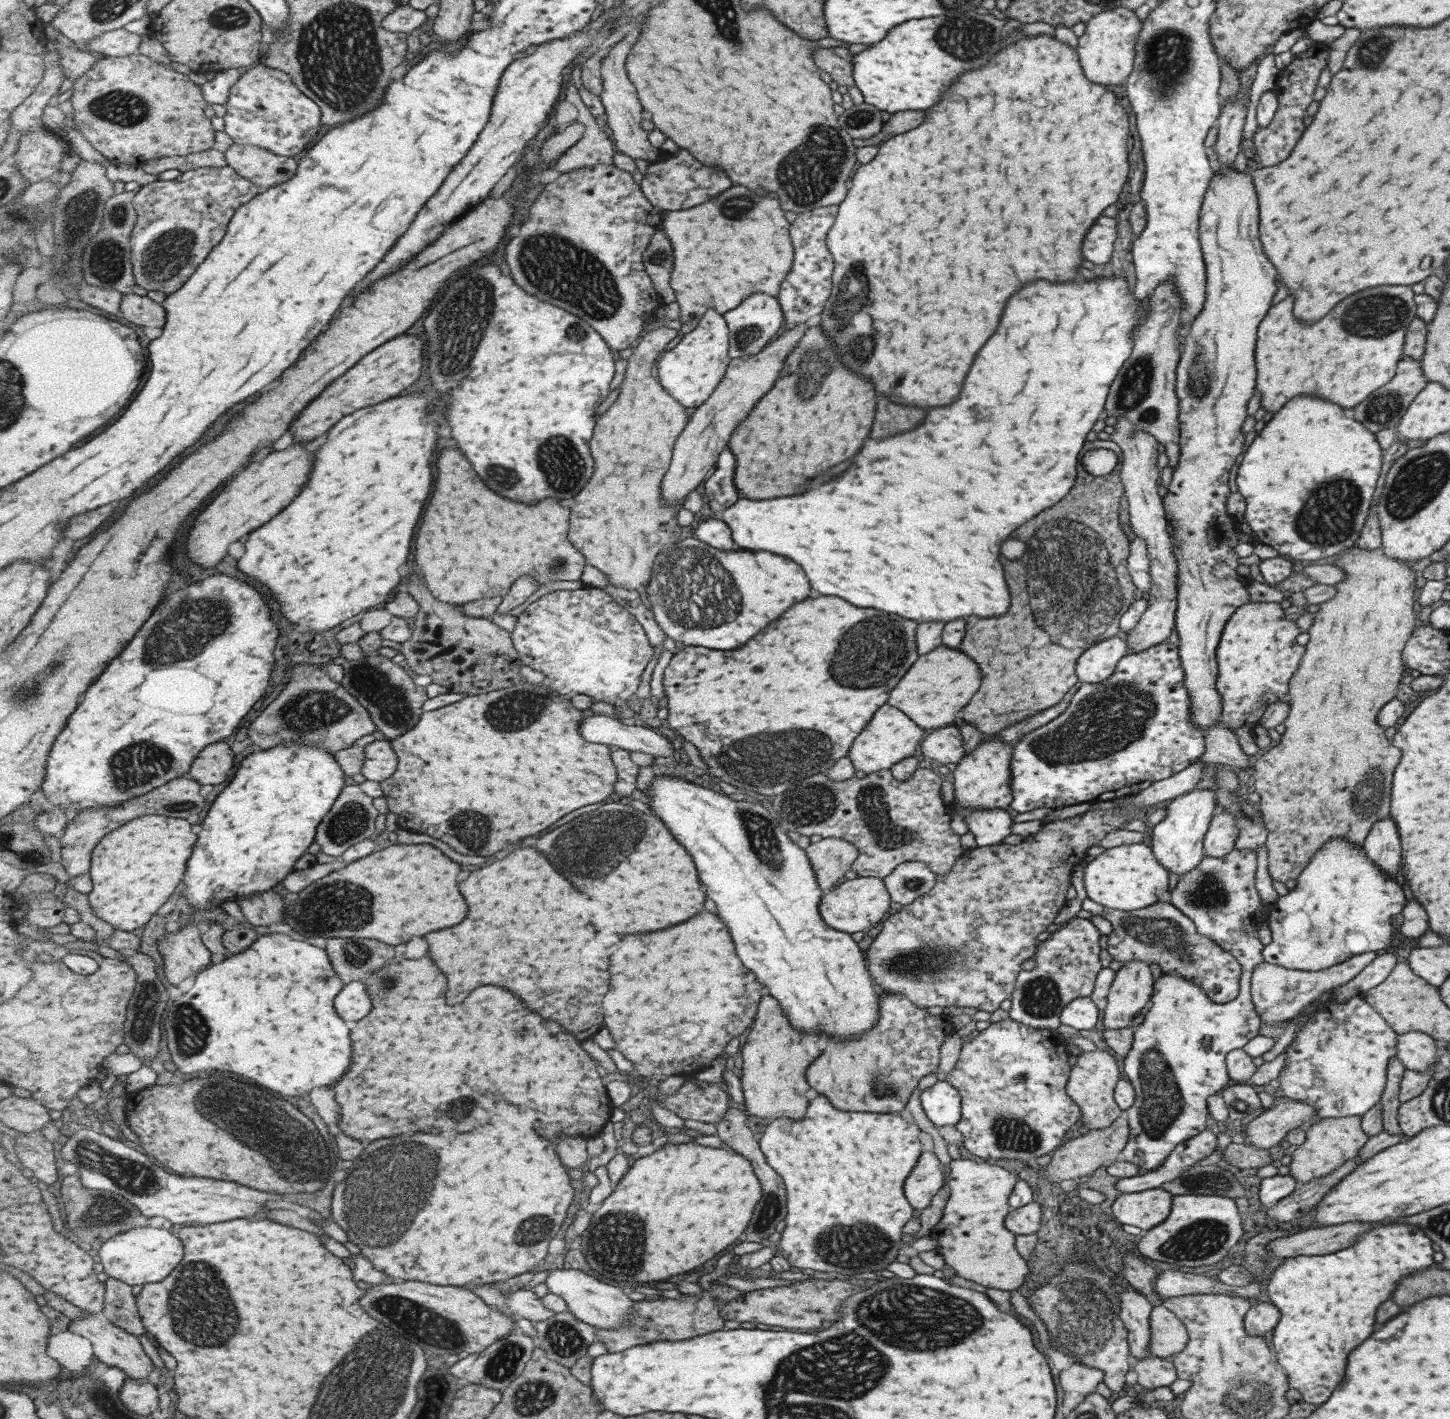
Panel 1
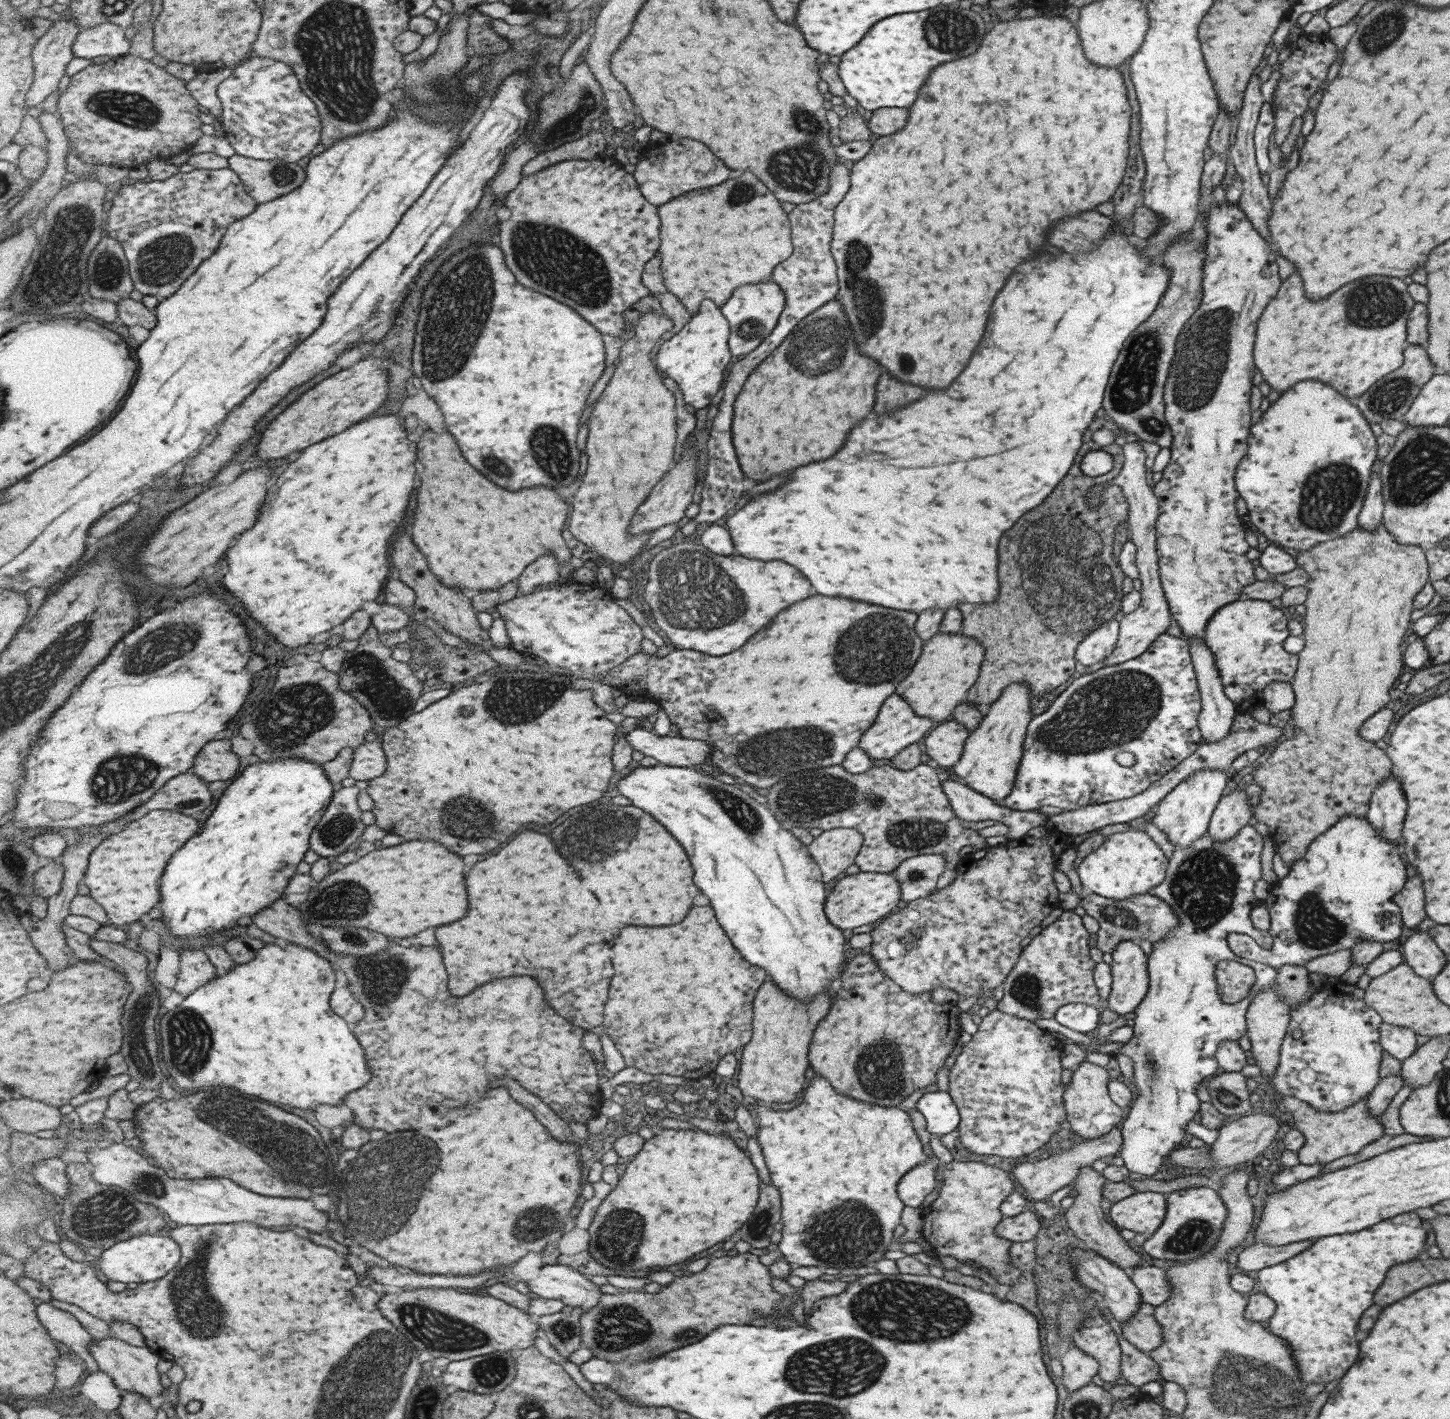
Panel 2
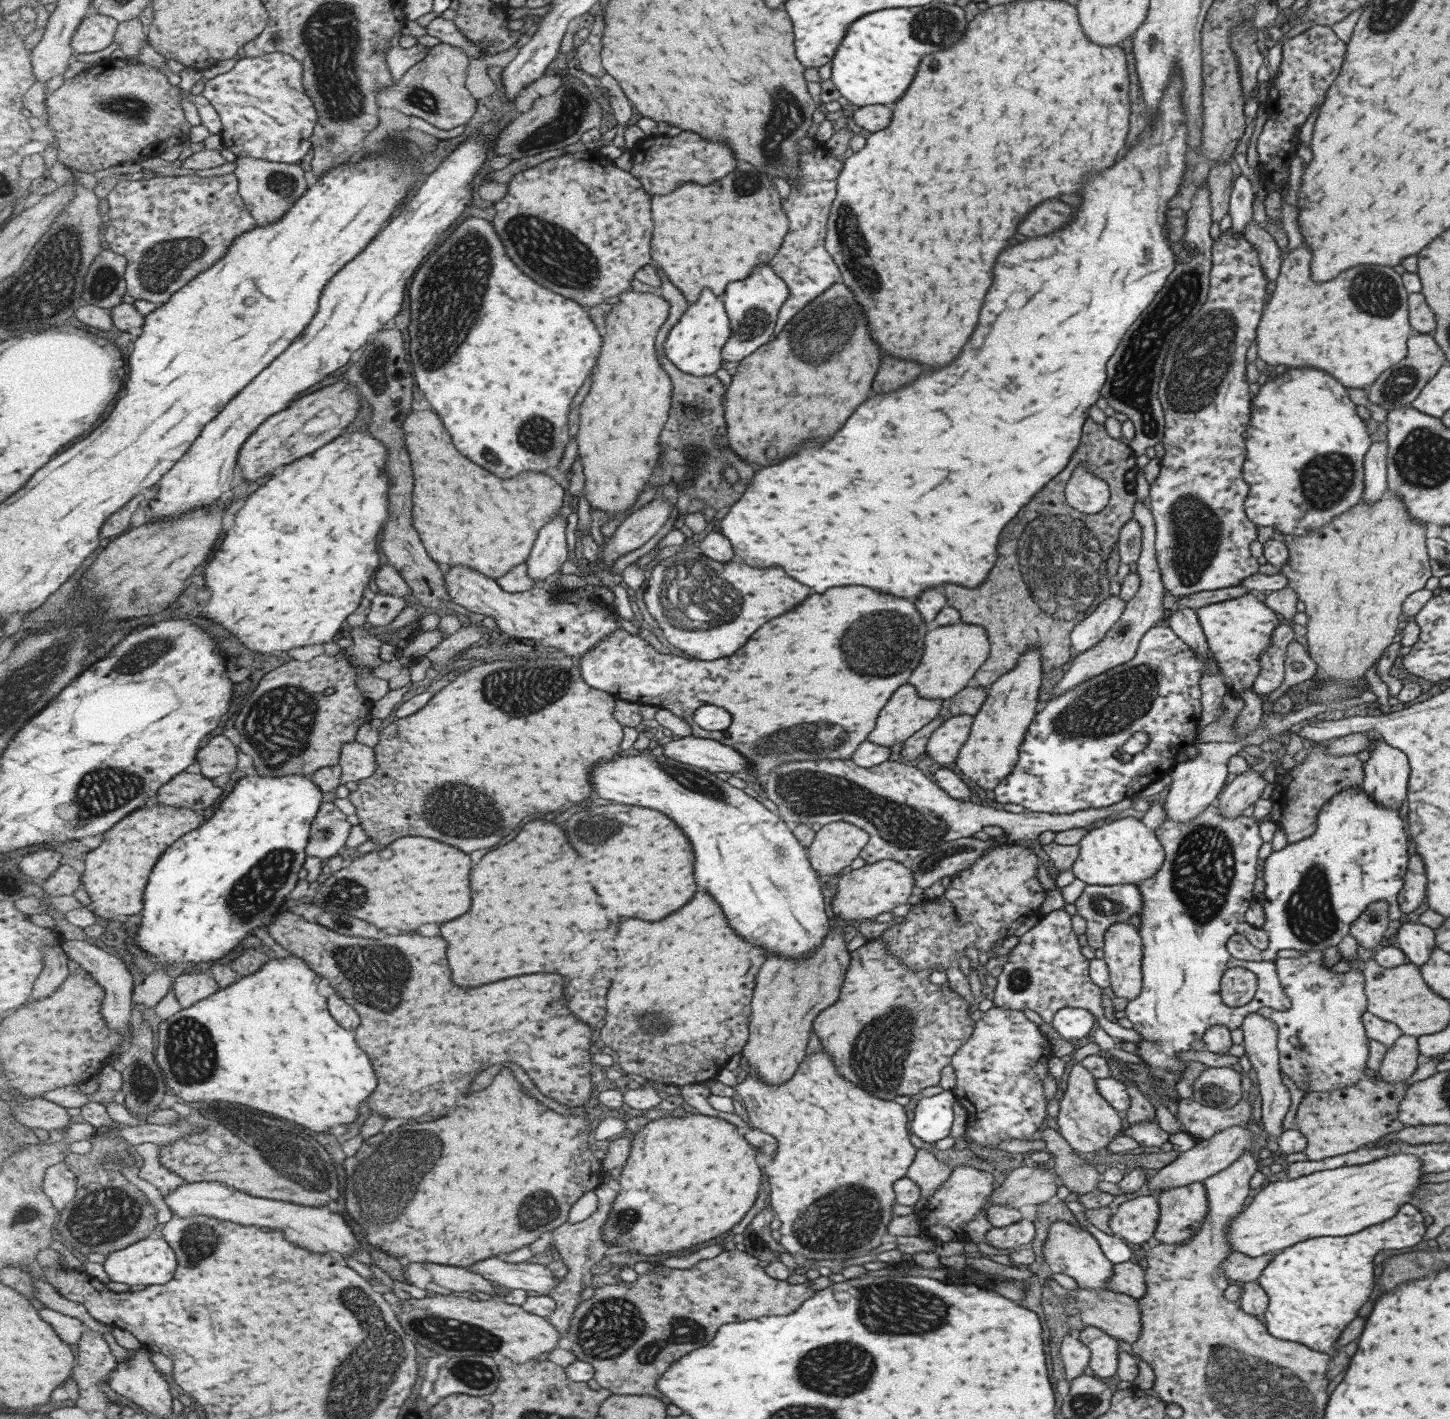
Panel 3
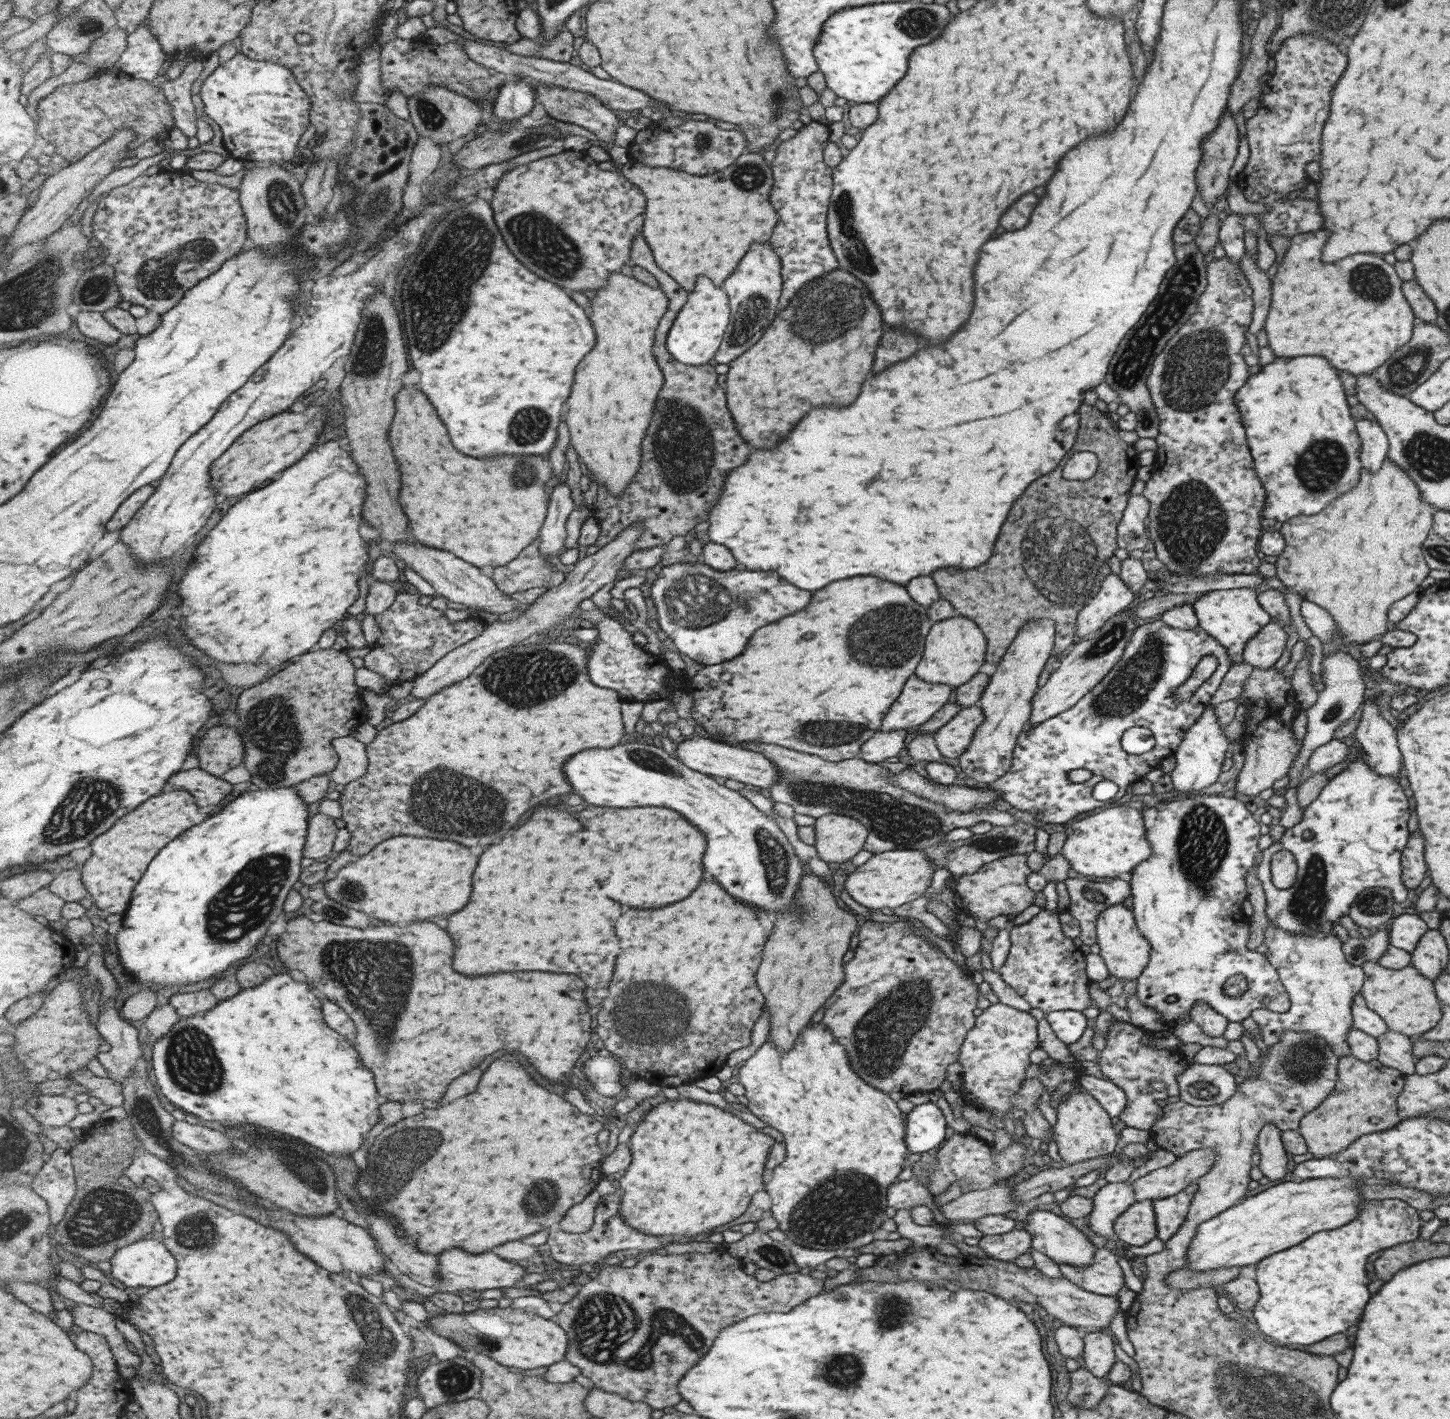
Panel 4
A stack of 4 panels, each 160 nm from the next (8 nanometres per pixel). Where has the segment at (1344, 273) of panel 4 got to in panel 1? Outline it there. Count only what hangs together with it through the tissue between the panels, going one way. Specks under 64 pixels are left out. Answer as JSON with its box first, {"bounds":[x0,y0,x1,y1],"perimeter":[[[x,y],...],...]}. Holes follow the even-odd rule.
{"bounds":[1254,286,1416,413],"perimeter":[[[1409,286],[1365,288],[1343,298],[1325,318],[1309,326],[1293,318],[1293,296],[1271,306],[1257,325],[1254,344],[1255,390],[1261,394],[1261,406],[1267,412],[1277,412],[1289,398],[1307,392],[1331,400],[1350,413],[1349,408],[1395,374],[1396,364],[1403,356],[1406,328],[1416,316],[1413,295]]]}

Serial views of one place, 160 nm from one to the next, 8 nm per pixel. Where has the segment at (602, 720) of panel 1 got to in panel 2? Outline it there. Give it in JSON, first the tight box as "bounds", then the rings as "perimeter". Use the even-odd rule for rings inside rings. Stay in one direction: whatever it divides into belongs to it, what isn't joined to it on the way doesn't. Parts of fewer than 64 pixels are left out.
{"bounds":[624,723,712,766],"perimeter":[[[631,723],[624,726],[625,738],[635,750],[655,758],[659,763],[671,766],[701,766],[712,758],[711,744],[705,740],[654,735],[644,729],[637,729]]]}

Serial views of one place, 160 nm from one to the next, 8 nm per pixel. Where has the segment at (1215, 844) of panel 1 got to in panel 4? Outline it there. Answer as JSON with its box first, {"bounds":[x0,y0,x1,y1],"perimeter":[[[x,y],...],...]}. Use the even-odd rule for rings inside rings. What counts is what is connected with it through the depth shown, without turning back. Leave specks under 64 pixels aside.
{"bounds":[1234,666,1300,798],"perimeter":[[[1273,666],[1266,669],[1252,667],[1251,672],[1247,678],[1242,682],[1242,691],[1238,698],[1234,701],[1238,704],[1243,704],[1247,714],[1245,714],[1244,733],[1241,736],[1243,742],[1242,754],[1244,755],[1243,766],[1236,776],[1235,794],[1238,798],[1246,798],[1247,796],[1258,795],[1261,790],[1271,788],[1275,780],[1283,778],[1288,774],[1290,766],[1300,749],[1300,742],[1293,738],[1293,731],[1291,731],[1291,723],[1294,718],[1298,703],[1294,700],[1293,688],[1290,678],[1283,676],[1281,671],[1276,671]]]}

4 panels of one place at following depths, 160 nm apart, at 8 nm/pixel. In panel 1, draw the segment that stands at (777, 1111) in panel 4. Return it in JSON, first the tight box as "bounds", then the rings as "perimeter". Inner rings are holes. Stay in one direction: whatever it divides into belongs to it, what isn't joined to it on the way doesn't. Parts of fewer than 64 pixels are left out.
{"bounds":[757,1096,922,1276],"perimeter":[[[817,1096],[812,1100],[813,1102],[809,1102],[811,1106],[806,1108],[805,1114],[807,1116],[797,1120],[787,1117],[771,1119],[766,1122],[761,1134],[757,1136],[760,1151],[765,1157],[766,1163],[782,1178],[786,1192],[783,1220],[785,1228],[780,1232],[780,1239],[778,1240],[781,1255],[786,1258],[791,1266],[799,1269],[809,1268],[809,1270],[814,1270],[816,1274],[829,1272],[833,1275],[850,1276],[851,1274],[859,1274],[859,1272],[876,1273],[885,1269],[889,1263],[896,1261],[897,1250],[902,1246],[900,1241],[902,1237],[901,1228],[912,1218],[914,1208],[905,1200],[902,1186],[922,1151],[918,1140],[920,1130],[917,1125],[903,1120],[898,1113],[841,1112],[841,1110],[833,1108],[827,1102],[825,1096]]]}

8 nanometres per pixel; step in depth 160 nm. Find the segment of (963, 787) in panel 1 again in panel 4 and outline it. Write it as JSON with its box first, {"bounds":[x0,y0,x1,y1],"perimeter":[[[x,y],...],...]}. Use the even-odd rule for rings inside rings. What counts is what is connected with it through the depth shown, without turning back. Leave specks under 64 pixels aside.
{"bounds":[954,618,1054,785],"perimeter":[[[1038,618],[1024,622],[1016,630],[1016,635],[1012,638],[1006,651],[1000,656],[996,669],[988,677],[987,684],[976,702],[977,706],[982,710],[984,719],[975,729],[971,743],[963,754],[959,755],[954,764],[959,766],[959,773],[972,782],[983,782],[986,785],[997,780],[1011,766],[1011,755],[1017,736],[1027,728],[1026,724],[1031,707],[1030,700],[1037,688],[1037,678],[1041,674],[1041,668],[1045,664],[1045,660],[1050,656],[1050,650],[1054,645],[1054,624],[1052,619]]]}

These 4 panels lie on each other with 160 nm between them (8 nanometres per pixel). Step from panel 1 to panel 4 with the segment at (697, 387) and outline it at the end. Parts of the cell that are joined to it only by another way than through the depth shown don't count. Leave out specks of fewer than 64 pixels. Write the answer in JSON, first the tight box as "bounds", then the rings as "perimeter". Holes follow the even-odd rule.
{"bounds":[669,276,731,366],"perimeter":[[[701,276],[695,292],[688,293],[688,301],[669,331],[669,352],[685,365],[701,366],[714,363],[715,355],[718,354],[730,326],[731,313],[730,296],[725,288],[717,288],[711,278]]]}

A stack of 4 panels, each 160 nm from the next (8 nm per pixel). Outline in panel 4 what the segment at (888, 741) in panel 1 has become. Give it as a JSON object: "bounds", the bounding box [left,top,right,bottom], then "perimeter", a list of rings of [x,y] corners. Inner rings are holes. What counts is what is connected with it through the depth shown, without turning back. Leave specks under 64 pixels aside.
{"bounds":[879,676,953,732],"perimeter":[[[909,676],[899,698],[887,709],[883,715],[879,732],[901,732],[907,728],[913,728],[918,724],[924,723],[934,712],[937,712],[951,696],[953,688],[946,684],[931,684],[925,682],[917,676]]]}

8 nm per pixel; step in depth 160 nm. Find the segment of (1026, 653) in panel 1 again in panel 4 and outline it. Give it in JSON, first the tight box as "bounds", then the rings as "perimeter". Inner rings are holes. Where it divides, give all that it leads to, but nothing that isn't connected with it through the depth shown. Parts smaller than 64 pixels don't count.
{"bounds":[931,402,1141,664],"perimeter":[[[1082,402],[1078,408],[1078,417],[1079,426],[1074,443],[1059,464],[1049,474],[1033,480],[1031,486],[1015,500],[1015,504],[1011,504],[1007,520],[1001,524],[999,536],[995,540],[991,558],[973,570],[939,568],[935,574],[931,574],[940,598],[947,600],[959,615],[972,620],[983,633],[986,638],[984,662],[997,664],[1016,635],[1016,630],[1028,620],[1052,619],[1054,645],[1050,650],[1051,655],[1057,656],[1075,642],[1077,613],[1097,594],[1097,572],[1117,548],[1117,524],[1128,502],[1129,491],[1141,462],[1134,447],[1119,439],[1117,424],[1108,419],[1102,406],[1090,406]],[[1081,451],[1091,452],[1098,458],[1095,475],[1085,482],[1064,480],[1062,470],[1067,459]]]}

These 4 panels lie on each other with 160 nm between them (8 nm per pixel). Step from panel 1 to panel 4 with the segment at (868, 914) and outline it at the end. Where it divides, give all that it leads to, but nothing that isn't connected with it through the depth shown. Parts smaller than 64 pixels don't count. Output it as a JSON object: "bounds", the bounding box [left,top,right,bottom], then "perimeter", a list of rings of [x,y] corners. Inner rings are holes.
{"bounds":[844,850,934,909],"perimeter":[[[926,850],[883,851],[872,855],[865,863],[847,874],[844,889],[857,904],[867,909],[894,909],[930,890],[929,884],[933,872],[934,864],[928,859]]]}

